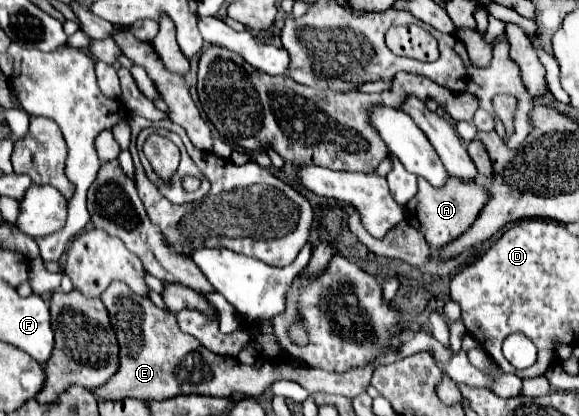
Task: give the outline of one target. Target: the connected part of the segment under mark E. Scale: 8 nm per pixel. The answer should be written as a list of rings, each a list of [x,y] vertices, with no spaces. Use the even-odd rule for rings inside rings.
[[[114,282],[102,296],[102,302],[112,318],[112,328],[116,330],[116,338],[120,342],[120,370],[106,382],[104,386],[98,386],[94,394],[104,400],[124,400],[124,398],[136,398],[136,400],[168,400],[180,394],[208,394],[208,396],[230,396],[230,394],[244,394],[246,398],[256,398],[264,394],[270,384],[278,380],[294,380],[300,386],[304,386],[310,394],[312,392],[326,392],[326,394],[344,394],[350,398],[356,398],[358,394],[366,392],[370,386],[372,372],[380,364],[392,364],[400,358],[412,356],[420,350],[432,350],[438,364],[448,364],[452,352],[444,348],[438,340],[424,332],[416,332],[410,340],[404,340],[396,346],[396,350],[388,350],[382,356],[370,360],[364,366],[350,368],[346,372],[324,372],[316,368],[292,368],[284,362],[272,362],[266,360],[260,368],[258,366],[246,366],[238,362],[236,358],[222,358],[218,354],[212,354],[210,350],[204,350],[196,338],[190,334],[184,334],[176,326],[176,314],[168,314],[160,308],[156,308],[148,298],[142,298],[134,294],[124,282]],[[164,316],[168,320],[170,328],[164,328]]]

